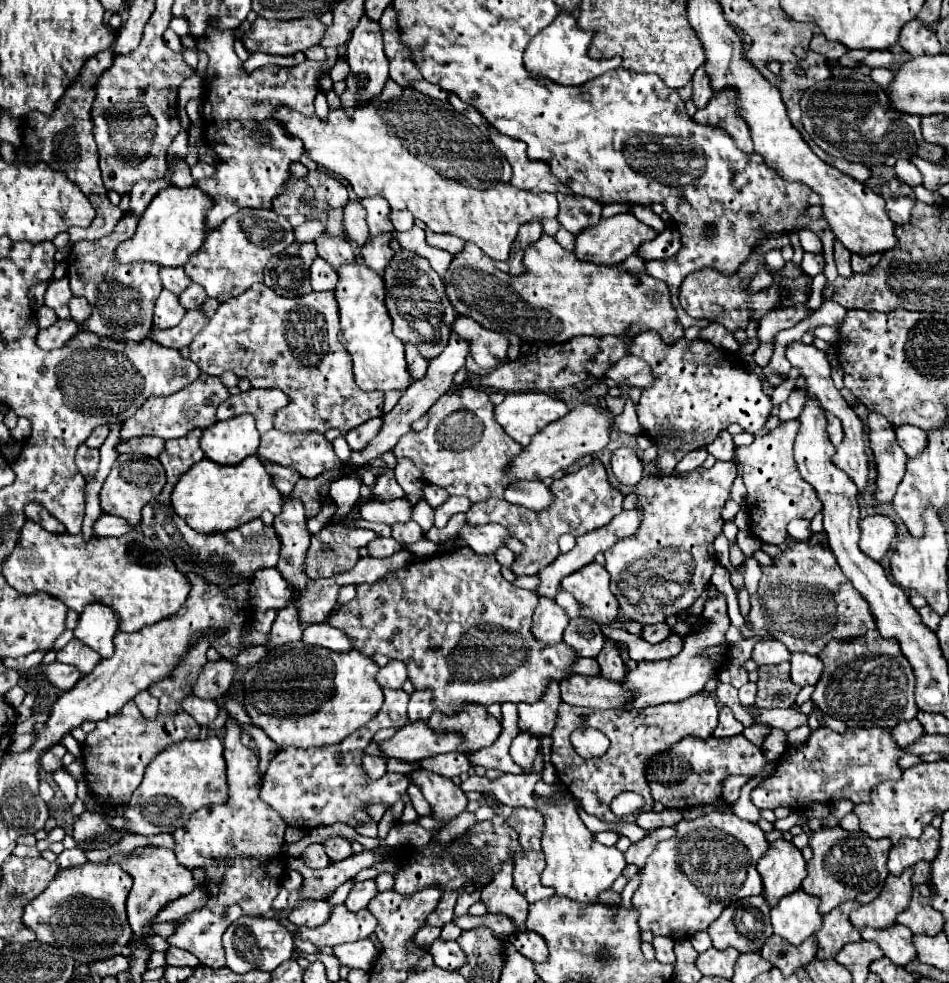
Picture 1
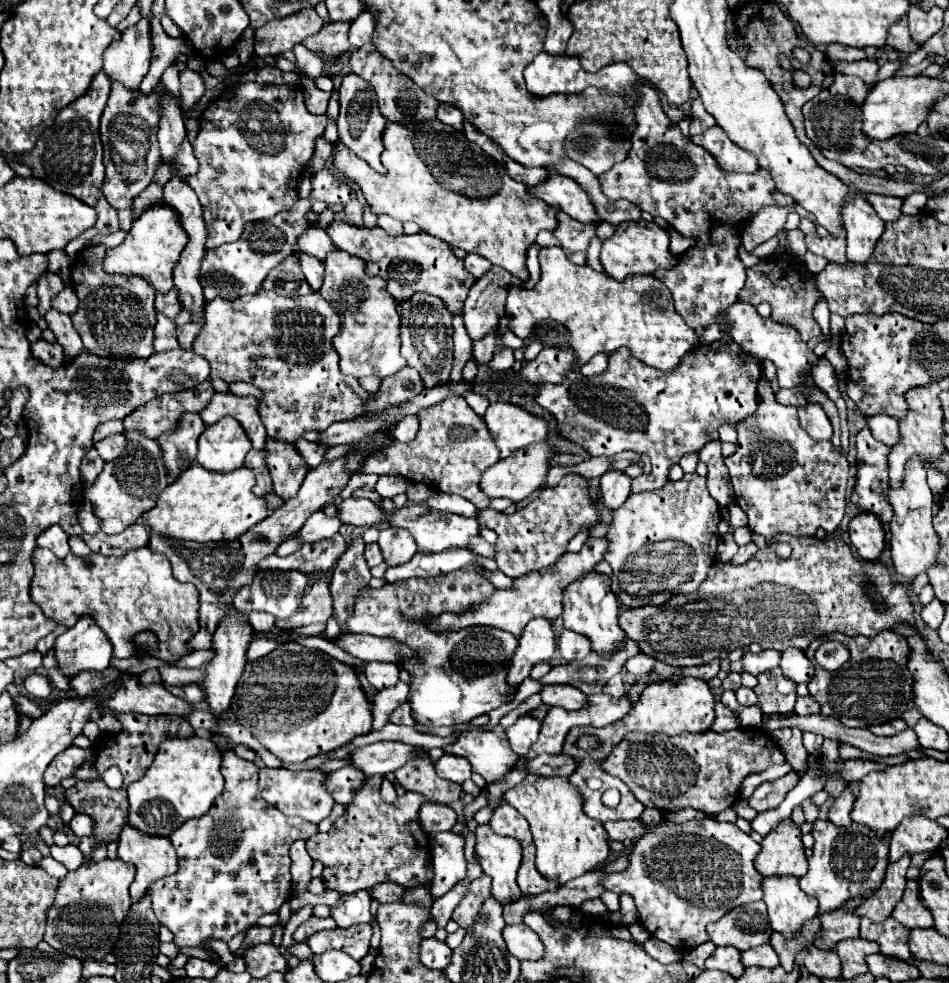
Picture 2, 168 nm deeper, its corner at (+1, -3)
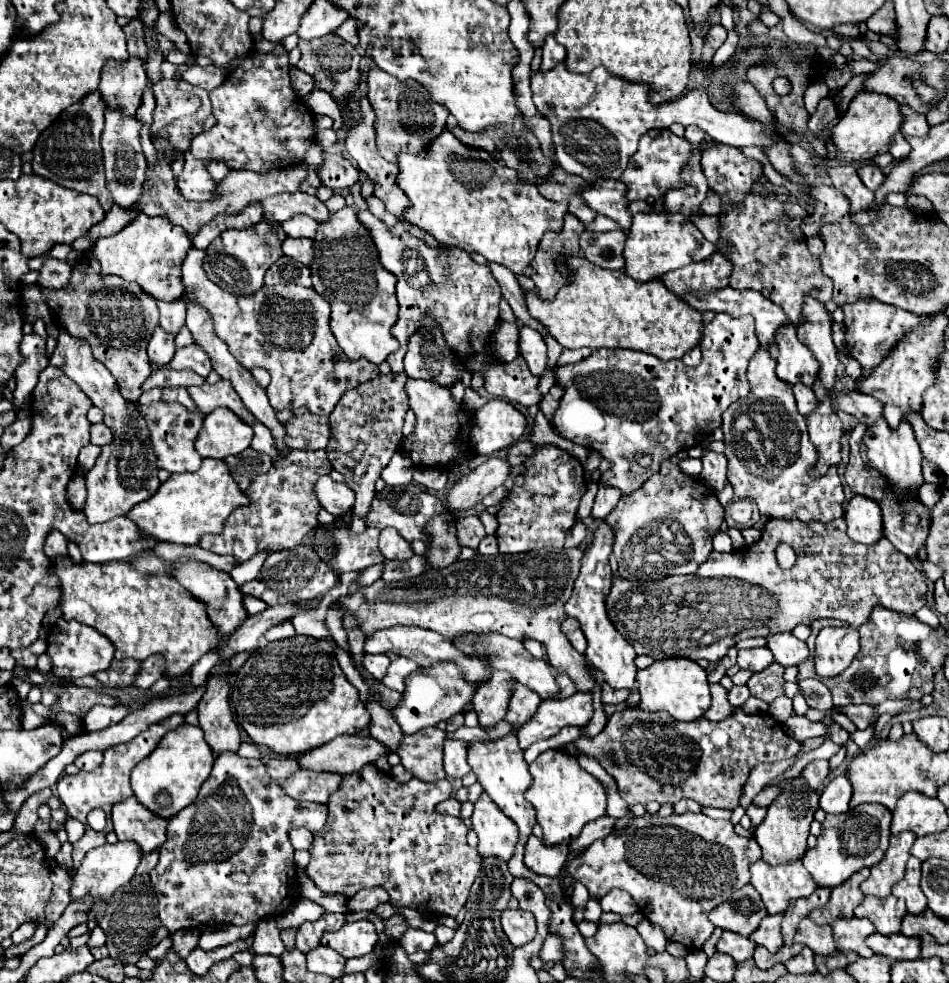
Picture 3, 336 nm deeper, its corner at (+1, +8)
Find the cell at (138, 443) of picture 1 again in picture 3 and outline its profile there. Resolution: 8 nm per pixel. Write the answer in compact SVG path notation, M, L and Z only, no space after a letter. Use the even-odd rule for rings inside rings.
M98 423L98 425L92 425L90 427L90 443L92 445L98 445L98 447L104 447L104 445L110 445L112 443L112 431L104 425L104 423Z

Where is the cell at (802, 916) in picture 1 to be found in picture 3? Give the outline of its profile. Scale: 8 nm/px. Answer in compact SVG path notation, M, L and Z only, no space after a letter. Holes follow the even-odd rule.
M756 861L750 865L750 875L770 915L784 913L792 899L810 897L816 891L816 883L800 861L776 867Z

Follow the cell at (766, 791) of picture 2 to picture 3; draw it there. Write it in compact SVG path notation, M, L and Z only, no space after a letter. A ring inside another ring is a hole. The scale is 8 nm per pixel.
M750 805L748 809L746 809L746 815L752 819L752 831L756 829L756 825L760 825L760 821L766 817L766 807L758 807L758 805Z

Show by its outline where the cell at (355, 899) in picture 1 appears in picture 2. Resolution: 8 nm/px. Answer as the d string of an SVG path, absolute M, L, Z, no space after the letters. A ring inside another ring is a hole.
M358 890L354 894L344 894L336 904L330 906L330 916L336 920L336 924L340 928L350 928L350 926L362 924L362 922L372 924L370 894L366 890Z

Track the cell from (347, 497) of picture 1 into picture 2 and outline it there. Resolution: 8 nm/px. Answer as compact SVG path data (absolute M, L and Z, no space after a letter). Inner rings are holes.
M452 396L434 404L432 408L424 408L424 412L416 414L420 420L418 436L408 442L400 444L394 442L386 448L384 456L372 456L364 464L366 474L398 474L408 478L410 482L422 482L432 490L458 494L470 500L476 508L488 508L490 498L480 492L480 478L486 468L500 460L500 452L484 426L484 420L474 414L468 402L462 396Z

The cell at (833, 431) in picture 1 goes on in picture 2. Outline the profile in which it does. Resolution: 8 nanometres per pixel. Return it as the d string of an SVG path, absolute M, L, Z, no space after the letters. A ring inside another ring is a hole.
M806 404L798 408L800 426L814 438L814 440L830 440L832 438L832 424L820 404Z

